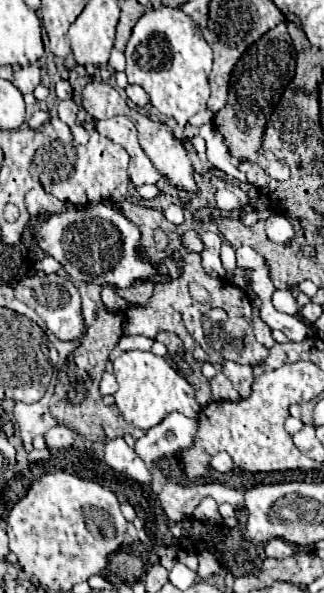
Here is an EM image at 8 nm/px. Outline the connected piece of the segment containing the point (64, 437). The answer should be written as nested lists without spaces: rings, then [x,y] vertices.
[[[55,425],[53,429],[49,429],[45,433],[45,441],[47,441],[49,449],[67,449],[67,447],[71,447],[73,437],[75,437],[75,431],[71,431],[65,425]]]

